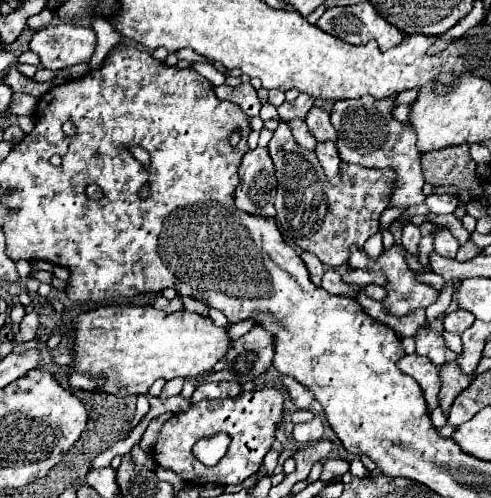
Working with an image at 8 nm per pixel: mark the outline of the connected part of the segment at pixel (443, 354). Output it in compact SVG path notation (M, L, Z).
M435 320L435 322L427 322L425 328L415 336L417 338L417 354L427 356L437 368L441 368L447 362L453 362L457 358L455 352L451 352L443 338L443 320Z

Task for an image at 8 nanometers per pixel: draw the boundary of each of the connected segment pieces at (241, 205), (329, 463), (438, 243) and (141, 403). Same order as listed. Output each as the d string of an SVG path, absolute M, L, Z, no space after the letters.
M267 148L249 150L239 166L235 206L253 216L275 218L275 168Z
M325 460L323 462L323 472L321 472L321 480L329 482L333 476L343 476L349 470L349 464L345 460Z
M449 230L435 232L435 252L437 252L437 254L447 256L447 258L455 258L457 250L459 250L459 244L457 244L457 240L451 236Z
M138 395L136 403L135 416L133 418L133 428L141 421L141 419L149 411L150 404L145 395Z

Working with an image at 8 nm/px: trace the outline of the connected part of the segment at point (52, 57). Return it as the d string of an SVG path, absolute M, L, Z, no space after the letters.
M55 24L55 26L45 26L37 30L29 42L31 52L35 52L41 58L41 64L49 70L59 70L59 68L69 68L73 64L89 62L93 52L95 52L95 32L89 26L81 24Z

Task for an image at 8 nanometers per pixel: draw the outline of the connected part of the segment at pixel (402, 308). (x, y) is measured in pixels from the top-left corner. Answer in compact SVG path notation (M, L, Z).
M393 244L391 248L385 248L377 260L371 260L363 248L351 246L351 250L349 250L349 266L351 268L361 268L361 270L367 270L371 274L379 274L379 276L387 278L387 284L383 286L385 292L387 292L387 296L381 300L381 304L383 304L383 308L385 308L387 314L393 314L397 318L407 316L407 314L411 314L417 308L425 310L427 306L431 306L439 298L439 290L435 290L429 284L419 282L419 272L415 272L415 270L409 268L409 264L407 264L407 252L399 244Z

